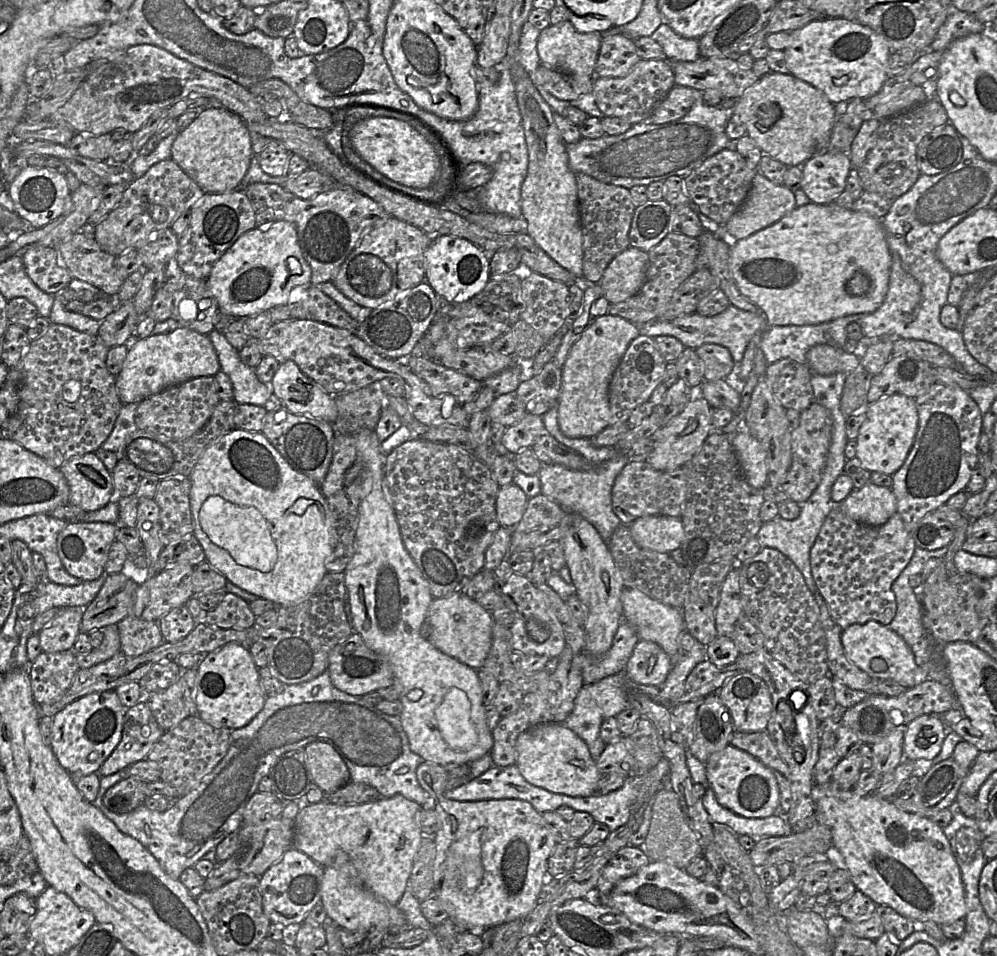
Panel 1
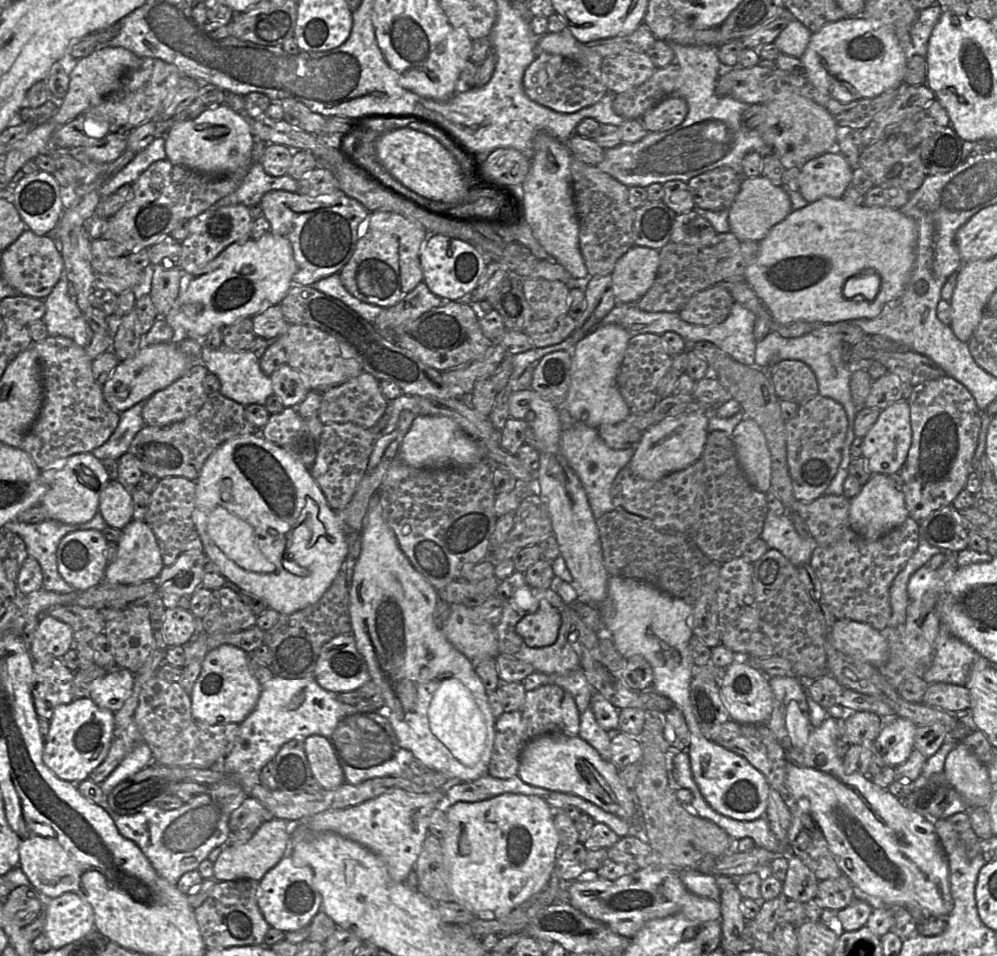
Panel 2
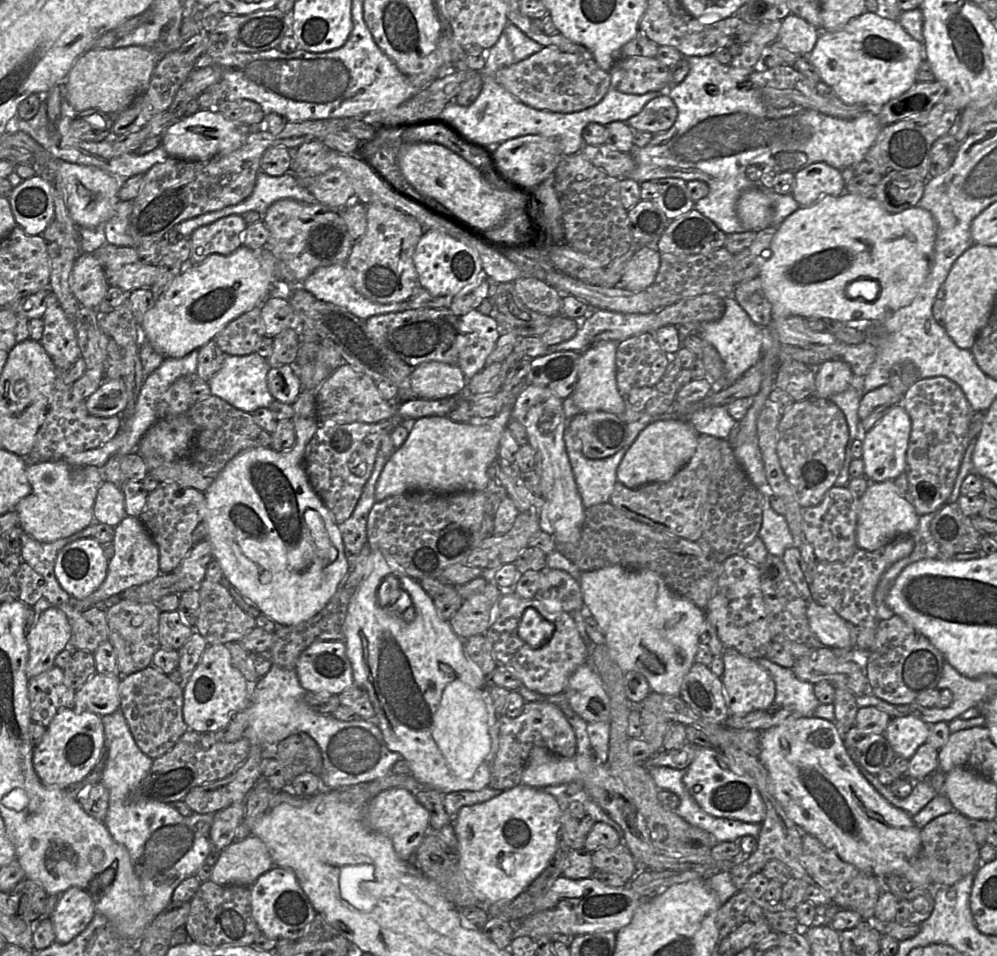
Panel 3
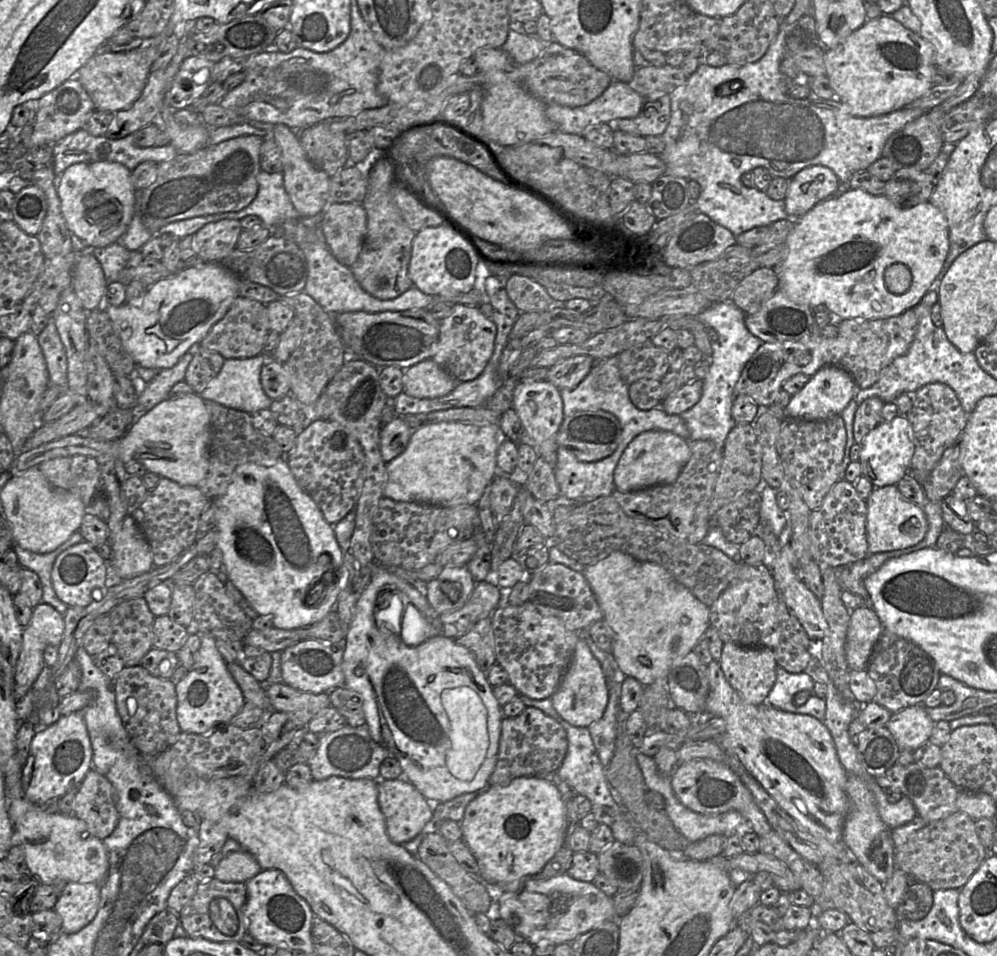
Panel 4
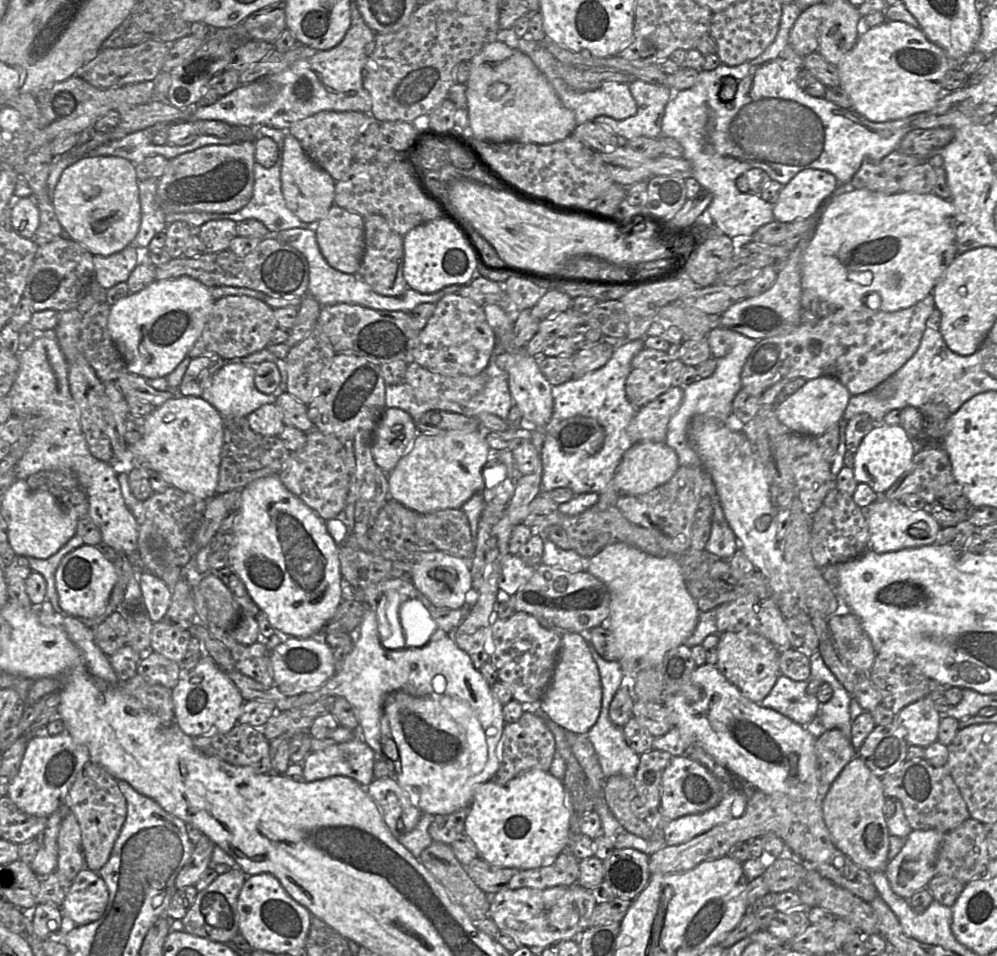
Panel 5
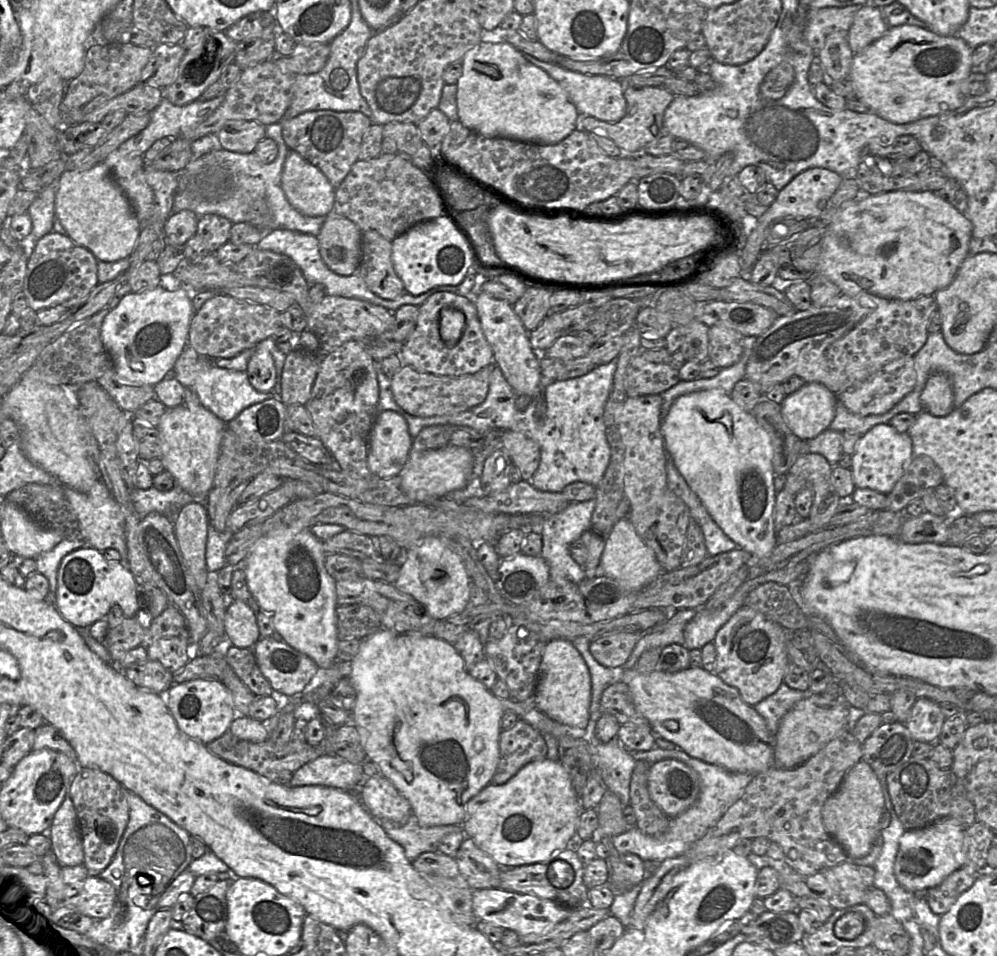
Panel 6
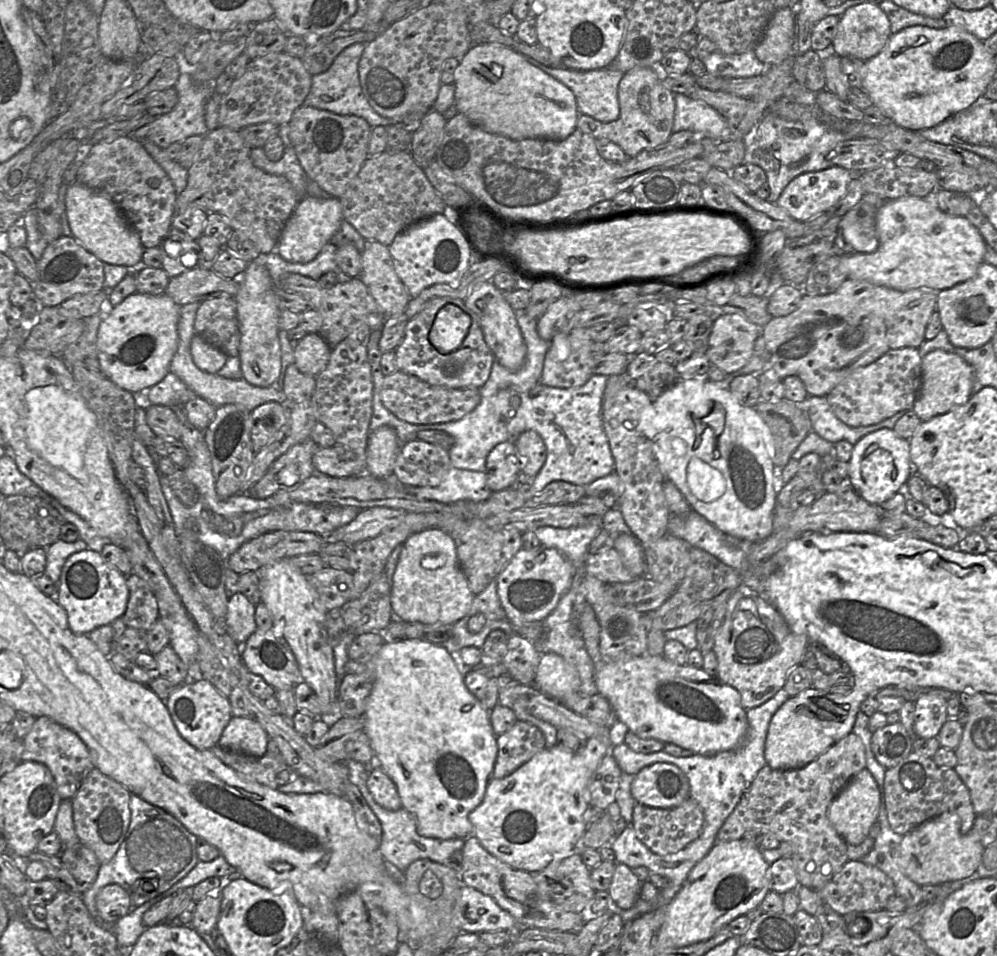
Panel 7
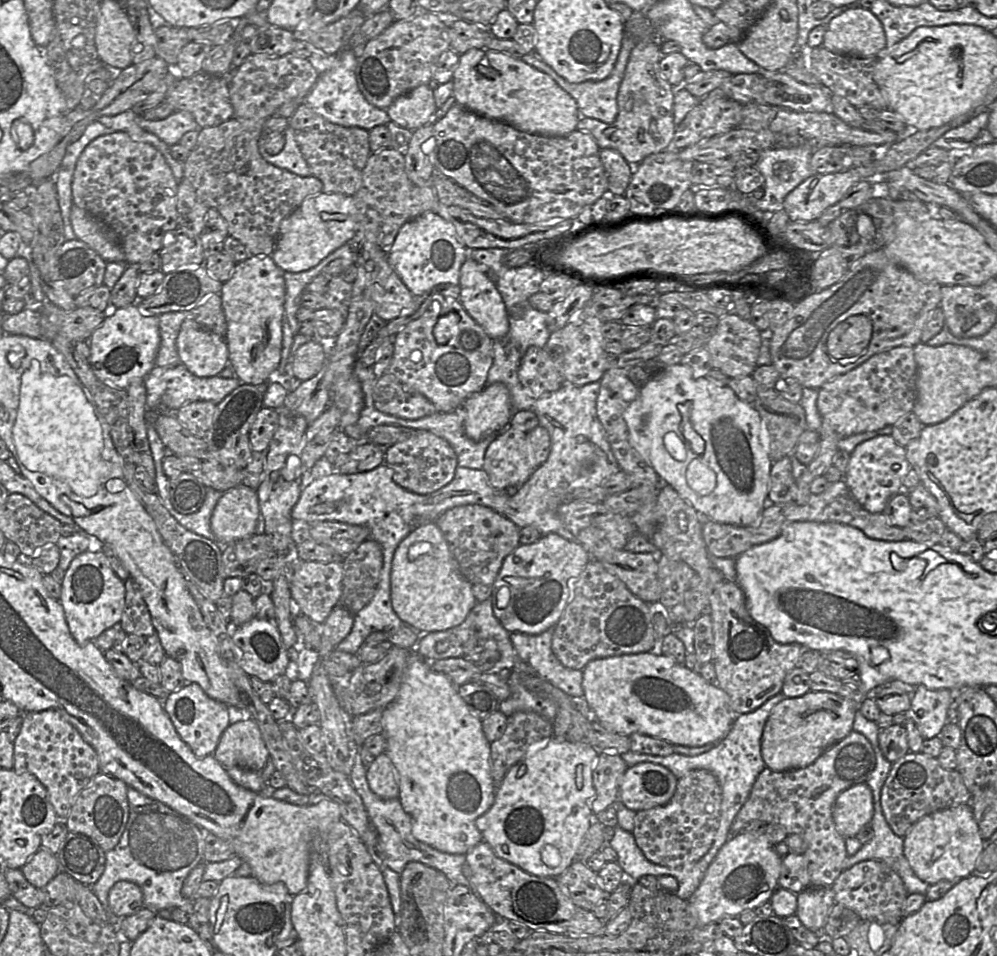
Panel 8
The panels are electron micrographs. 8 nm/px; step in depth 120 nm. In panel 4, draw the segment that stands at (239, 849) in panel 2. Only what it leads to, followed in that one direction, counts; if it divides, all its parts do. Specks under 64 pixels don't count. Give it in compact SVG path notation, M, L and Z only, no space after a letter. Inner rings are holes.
M244 849L224 855L215 867L214 878L228 883L246 883L261 871L254 856Z

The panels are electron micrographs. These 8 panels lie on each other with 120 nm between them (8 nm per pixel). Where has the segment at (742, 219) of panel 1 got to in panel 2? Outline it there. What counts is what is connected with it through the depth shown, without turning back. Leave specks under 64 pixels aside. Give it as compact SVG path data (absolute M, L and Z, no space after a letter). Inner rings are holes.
M761 175L745 177L736 195L728 216L730 231L741 241L759 242L766 237L776 224L785 219L792 211L791 200L787 191L775 186Z

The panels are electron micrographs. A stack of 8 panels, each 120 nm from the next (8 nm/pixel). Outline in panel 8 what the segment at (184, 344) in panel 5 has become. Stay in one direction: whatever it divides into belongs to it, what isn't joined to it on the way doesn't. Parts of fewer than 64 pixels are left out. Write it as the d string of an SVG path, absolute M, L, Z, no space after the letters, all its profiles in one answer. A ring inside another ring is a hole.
M138 304L117 308L93 331L89 339L89 365L102 382L117 388L127 388L134 378L144 378L155 366L160 343L159 316L143 316Z

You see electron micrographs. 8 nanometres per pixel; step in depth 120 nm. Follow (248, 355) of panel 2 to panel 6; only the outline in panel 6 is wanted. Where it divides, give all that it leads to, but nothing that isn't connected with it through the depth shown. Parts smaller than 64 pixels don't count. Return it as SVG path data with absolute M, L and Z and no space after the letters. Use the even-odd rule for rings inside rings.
M188 344L185 345L172 368L175 379L184 387L192 386L200 399L201 405L210 410L225 423L234 419L245 408L275 398L281 400L281 396L273 392L260 392L250 383L246 371L238 371L220 368L213 359L204 360Z

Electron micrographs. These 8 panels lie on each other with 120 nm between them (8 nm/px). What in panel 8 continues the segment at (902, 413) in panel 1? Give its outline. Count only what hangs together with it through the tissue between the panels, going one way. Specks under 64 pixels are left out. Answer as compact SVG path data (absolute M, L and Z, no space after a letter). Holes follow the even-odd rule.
M880 435L860 443L850 454L844 481L854 499L870 513L882 513L888 501L903 491L903 479L910 470L905 447L899 445L891 435Z

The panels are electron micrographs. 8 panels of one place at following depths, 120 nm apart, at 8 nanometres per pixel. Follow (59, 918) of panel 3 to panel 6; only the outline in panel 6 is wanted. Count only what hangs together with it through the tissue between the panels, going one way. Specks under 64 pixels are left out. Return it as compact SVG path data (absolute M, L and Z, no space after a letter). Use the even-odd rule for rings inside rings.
M88 876L82 890L74 899L78 911L95 920L109 916L115 901L116 890L113 885L99 876Z

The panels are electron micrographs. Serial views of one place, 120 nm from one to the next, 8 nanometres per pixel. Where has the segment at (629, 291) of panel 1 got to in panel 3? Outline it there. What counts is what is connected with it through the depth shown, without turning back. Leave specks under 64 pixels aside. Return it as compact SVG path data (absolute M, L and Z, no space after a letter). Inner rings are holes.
M654 245L640 246L624 267L620 283L615 287L622 287L632 292L646 290L655 280L660 266L660 253Z

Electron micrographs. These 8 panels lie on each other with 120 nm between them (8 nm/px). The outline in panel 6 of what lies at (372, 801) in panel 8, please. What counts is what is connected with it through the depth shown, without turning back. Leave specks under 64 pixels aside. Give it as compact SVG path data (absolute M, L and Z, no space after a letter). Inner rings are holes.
M413 813L401 824L387 819L375 820L392 840L403 847L409 861L414 861L424 852L438 851L438 845L445 835L464 831L462 825L423 827Z

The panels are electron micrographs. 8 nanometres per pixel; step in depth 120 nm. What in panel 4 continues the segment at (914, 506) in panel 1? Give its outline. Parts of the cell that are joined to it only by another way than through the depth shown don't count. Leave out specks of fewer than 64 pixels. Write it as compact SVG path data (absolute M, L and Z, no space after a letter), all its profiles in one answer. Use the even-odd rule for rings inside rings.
M940 382L929 383L918 389L907 415L913 429L914 453L909 473L922 485L947 448L958 442L968 419L955 391Z

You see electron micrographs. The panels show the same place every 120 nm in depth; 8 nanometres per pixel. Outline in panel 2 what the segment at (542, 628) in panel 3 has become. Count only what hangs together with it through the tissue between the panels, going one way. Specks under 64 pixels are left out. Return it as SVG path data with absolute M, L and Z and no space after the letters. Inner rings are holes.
M540 600L536 611L526 614L515 627L516 633L531 648L550 646L561 626L561 615L546 600Z

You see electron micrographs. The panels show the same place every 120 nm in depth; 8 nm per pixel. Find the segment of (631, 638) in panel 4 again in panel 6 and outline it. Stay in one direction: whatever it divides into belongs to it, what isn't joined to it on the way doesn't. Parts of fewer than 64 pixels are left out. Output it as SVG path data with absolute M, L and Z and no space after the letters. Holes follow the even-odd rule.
M627 517L618 520L606 537L599 571L601 575L612 578L624 590L631 592L641 590L664 572L654 551L637 534L633 524Z

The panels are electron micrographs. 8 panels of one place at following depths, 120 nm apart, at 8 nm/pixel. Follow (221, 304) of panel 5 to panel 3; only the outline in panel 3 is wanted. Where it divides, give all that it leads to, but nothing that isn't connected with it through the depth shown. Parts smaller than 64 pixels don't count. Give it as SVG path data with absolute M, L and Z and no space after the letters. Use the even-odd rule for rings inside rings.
M257 305L231 320L212 340L225 354L248 355L256 352L263 337L261 305Z

